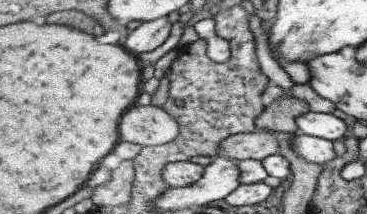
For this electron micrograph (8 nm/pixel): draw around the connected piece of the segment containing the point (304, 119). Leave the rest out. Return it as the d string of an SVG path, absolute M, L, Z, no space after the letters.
M308 112L297 120L299 131L326 140L344 140L348 126L342 118L324 112Z

